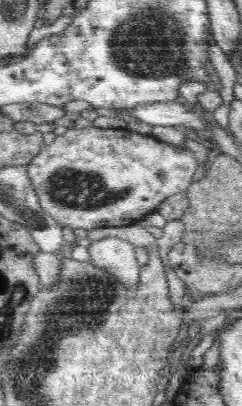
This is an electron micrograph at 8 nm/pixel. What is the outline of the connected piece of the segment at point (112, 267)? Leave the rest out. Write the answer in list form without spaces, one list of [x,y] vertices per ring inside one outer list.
[[[103,238],[87,248],[91,254],[90,263],[106,270],[109,275],[125,285],[129,292],[139,287],[139,266],[134,246],[119,238]]]

